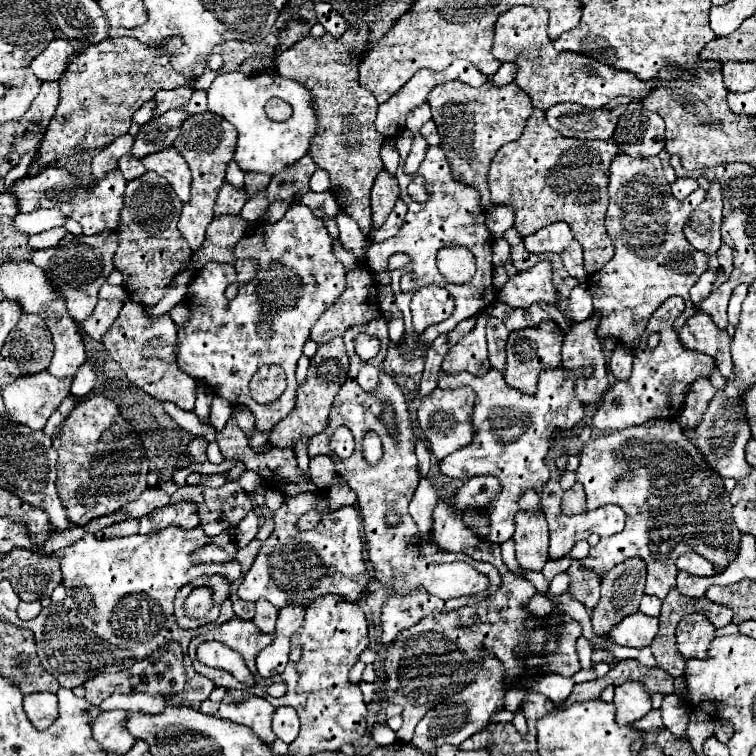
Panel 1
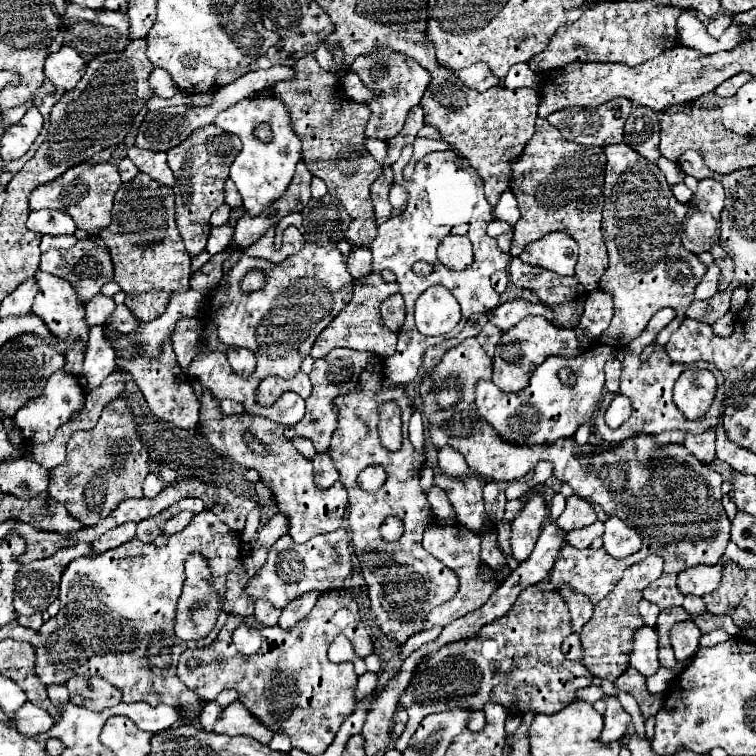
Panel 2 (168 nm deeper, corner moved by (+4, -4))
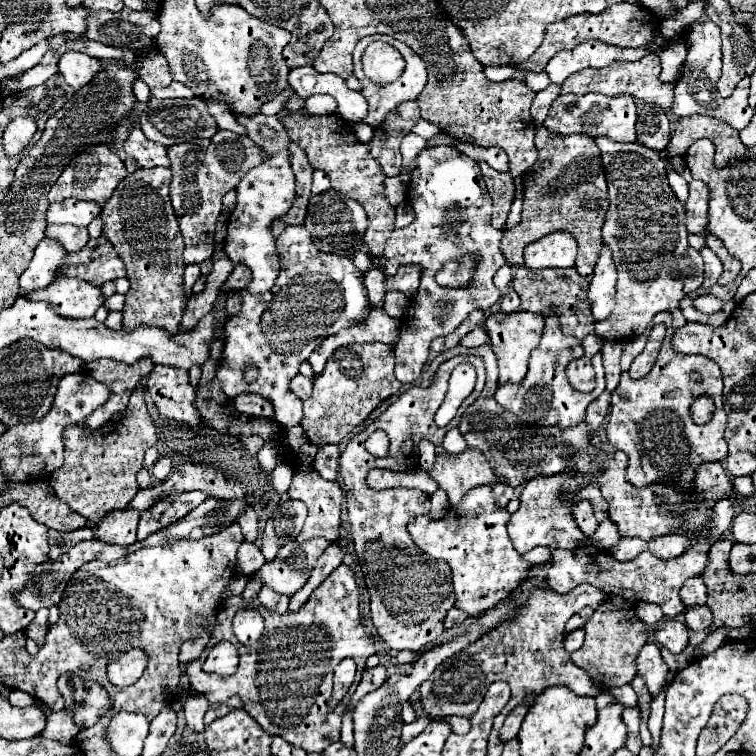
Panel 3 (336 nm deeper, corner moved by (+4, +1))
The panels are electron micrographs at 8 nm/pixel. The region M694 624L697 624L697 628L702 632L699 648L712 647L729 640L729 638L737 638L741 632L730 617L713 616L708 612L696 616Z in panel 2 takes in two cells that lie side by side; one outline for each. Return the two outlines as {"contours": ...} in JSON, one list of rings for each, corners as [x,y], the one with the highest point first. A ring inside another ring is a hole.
{"contours":[[[[704,613],[700,616],[696,616],[694,624],[697,624],[697,628],[700,629],[702,634],[711,633],[715,630],[724,631],[729,638],[737,638],[741,630],[734,625],[734,621],[730,617],[724,617],[724,615],[713,616],[710,613]]],[[[715,630],[711,633],[701,635],[699,648],[712,647],[727,640],[729,640],[729,636],[724,631]]]]}

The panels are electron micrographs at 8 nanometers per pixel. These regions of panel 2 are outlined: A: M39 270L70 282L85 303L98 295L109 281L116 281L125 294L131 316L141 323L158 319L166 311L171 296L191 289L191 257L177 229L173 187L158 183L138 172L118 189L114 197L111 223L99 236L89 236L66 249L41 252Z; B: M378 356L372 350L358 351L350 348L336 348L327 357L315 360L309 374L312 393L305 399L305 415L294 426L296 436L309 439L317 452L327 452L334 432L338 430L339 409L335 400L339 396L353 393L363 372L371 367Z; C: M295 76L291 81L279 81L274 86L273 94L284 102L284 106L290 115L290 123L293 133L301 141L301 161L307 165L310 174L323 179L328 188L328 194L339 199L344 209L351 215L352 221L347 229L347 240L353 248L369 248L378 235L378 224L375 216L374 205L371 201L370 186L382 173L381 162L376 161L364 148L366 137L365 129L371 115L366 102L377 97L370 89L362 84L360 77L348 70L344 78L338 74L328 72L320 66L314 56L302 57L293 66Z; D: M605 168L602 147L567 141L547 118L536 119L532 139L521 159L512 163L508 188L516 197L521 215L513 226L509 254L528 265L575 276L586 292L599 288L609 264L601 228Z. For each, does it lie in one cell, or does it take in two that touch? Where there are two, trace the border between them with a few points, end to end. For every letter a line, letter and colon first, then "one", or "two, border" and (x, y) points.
A: two, border (99, 236), (110, 255), (113, 279)
B: one
C: two, border (341, 78), (340, 85), (344, 93), (350, 99), (364, 103)
D: two, border (519, 256), (529, 243), (544, 234), (555, 230), (565, 232), (578, 247), (575, 275)

